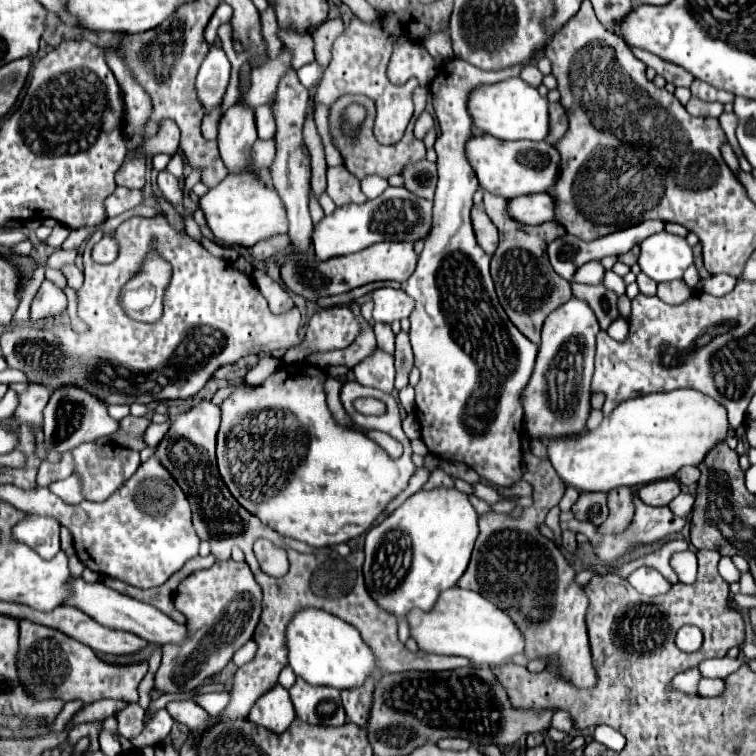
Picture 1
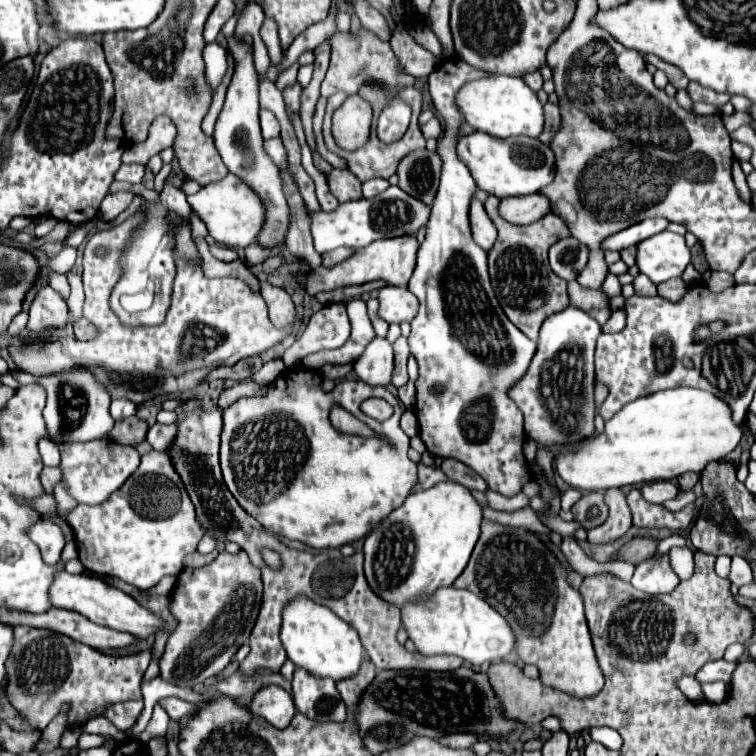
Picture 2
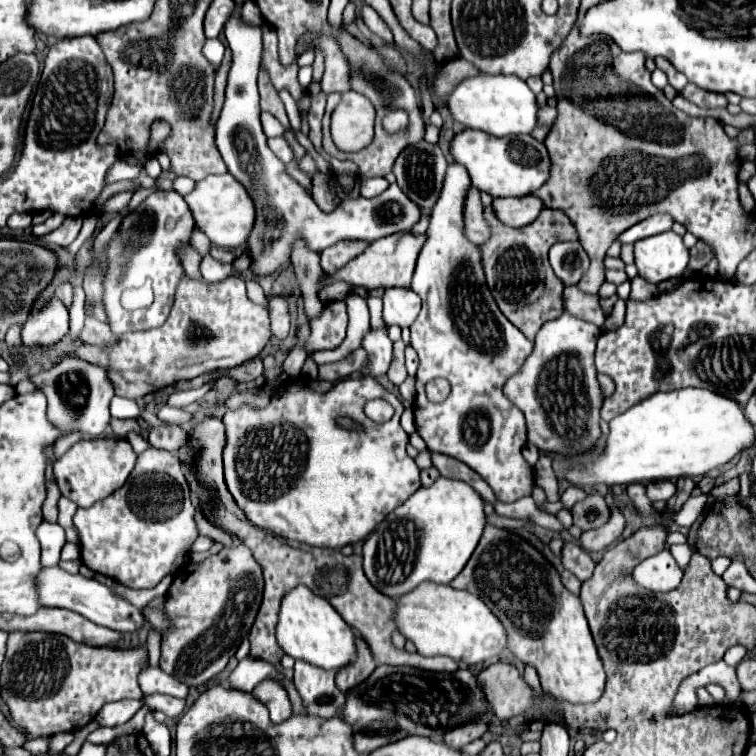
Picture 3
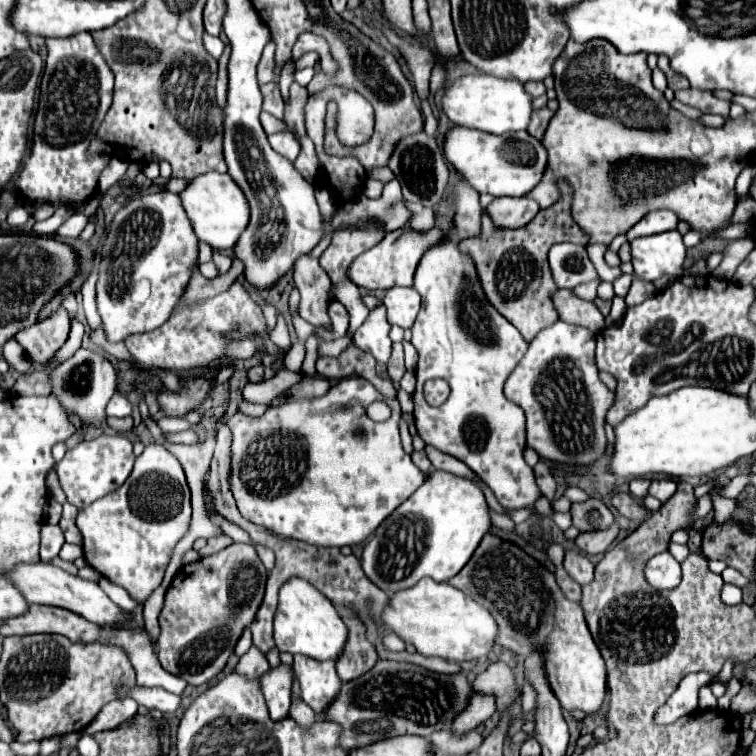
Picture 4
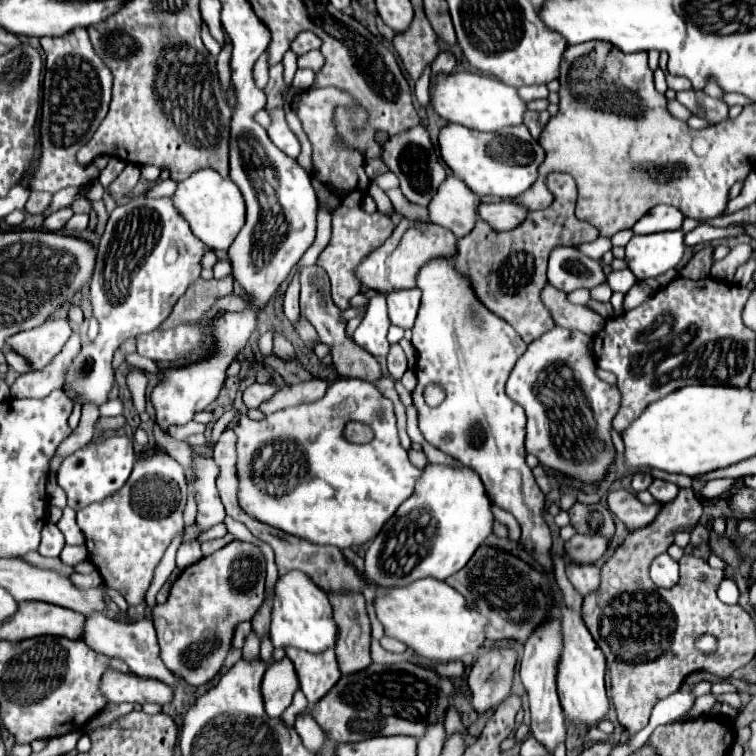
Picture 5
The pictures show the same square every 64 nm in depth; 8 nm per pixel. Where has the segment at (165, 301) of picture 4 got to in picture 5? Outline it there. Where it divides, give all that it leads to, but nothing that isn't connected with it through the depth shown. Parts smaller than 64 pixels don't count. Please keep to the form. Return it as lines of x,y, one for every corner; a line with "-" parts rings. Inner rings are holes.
134,196
126,204
120,204
108,218
106,230
100,238
98,254
96,254
96,268
90,282
90,298
94,316
100,322
100,334
92,342
92,346
84,346
82,352
72,360
64,374
64,392
74,392
80,404
92,402
96,406
108,400
108,394
114,386
114,370
112,370
112,354
116,348
138,334
156,330
172,312
178,298
186,292
186,288
200,276
200,260
208,246
198,240
186,220
178,216
172,198
148,198
148,196

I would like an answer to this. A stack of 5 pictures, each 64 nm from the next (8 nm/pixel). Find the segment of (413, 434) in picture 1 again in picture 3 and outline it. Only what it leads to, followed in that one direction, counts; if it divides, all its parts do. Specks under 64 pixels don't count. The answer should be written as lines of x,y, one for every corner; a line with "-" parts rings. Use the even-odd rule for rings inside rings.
413,408
404,410
400,419
400,424
408,435
416,431

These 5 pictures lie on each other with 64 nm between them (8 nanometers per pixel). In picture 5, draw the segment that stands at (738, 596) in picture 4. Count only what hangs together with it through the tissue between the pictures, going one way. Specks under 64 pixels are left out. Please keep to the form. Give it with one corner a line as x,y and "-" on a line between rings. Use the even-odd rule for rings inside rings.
724,578
718,587
717,596
725,604
737,604
740,596
737,584
731,579

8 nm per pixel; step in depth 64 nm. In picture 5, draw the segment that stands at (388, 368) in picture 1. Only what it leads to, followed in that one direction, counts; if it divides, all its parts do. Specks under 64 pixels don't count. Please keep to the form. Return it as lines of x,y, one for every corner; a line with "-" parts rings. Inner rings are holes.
372,294
370,304
366,308
366,316
362,318
360,326
356,328
352,340
370,352
376,358
386,358
390,344
388,344
388,328
390,320
386,316
386,298
384,294

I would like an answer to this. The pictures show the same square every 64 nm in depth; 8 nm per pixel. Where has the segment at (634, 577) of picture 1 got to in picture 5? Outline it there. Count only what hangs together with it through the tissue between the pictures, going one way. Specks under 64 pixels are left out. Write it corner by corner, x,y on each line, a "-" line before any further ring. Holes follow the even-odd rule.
668,554
656,556
650,566
650,578
660,588
672,588
678,582
678,562

